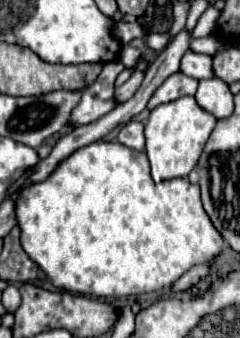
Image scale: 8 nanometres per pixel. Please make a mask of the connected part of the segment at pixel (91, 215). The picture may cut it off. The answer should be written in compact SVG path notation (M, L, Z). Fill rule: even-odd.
M97 141L87 147L77 149L69 159L65 159L43 183L35 183L21 191L17 203L17 221L21 227L21 243L29 257L45 271L45 275L53 281L57 289L69 291L69 293L81 293L81 295L93 295L93 297L125 297L125 295L141 295L151 291L161 291L163 287L171 287L185 271L189 271L197 263L213 263L221 251L223 251L223 237L213 227L209 215L205 213L201 199L199 199L199 187L189 183L186 178L175 178L171 181L163 181L159 185L153 183L149 175L149 159L143 151L133 151L121 143L107 143Z

